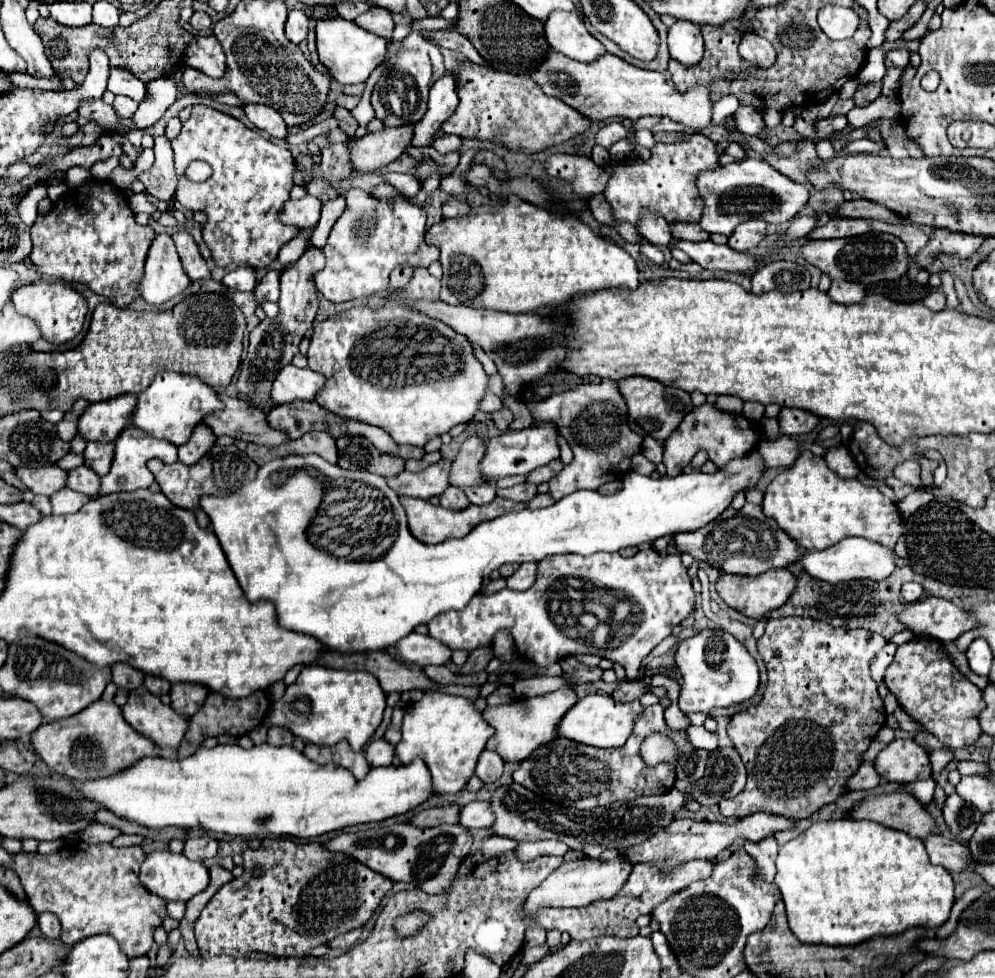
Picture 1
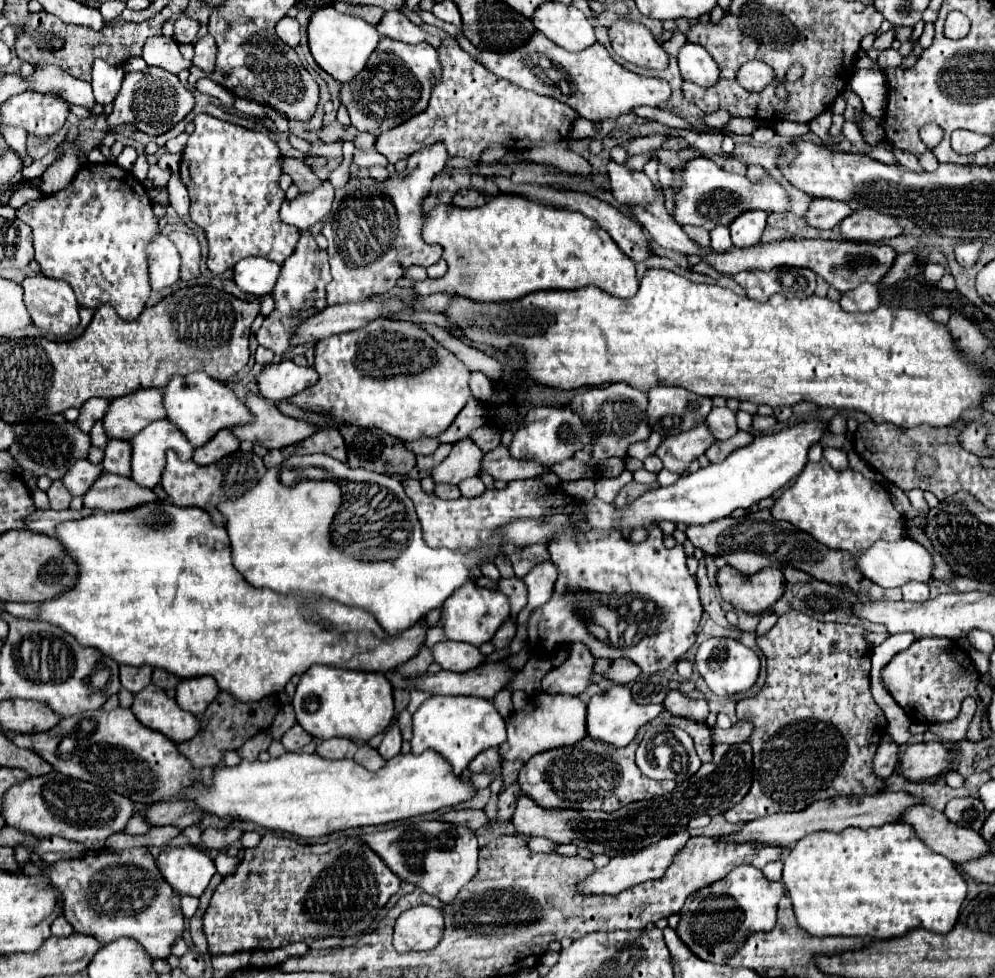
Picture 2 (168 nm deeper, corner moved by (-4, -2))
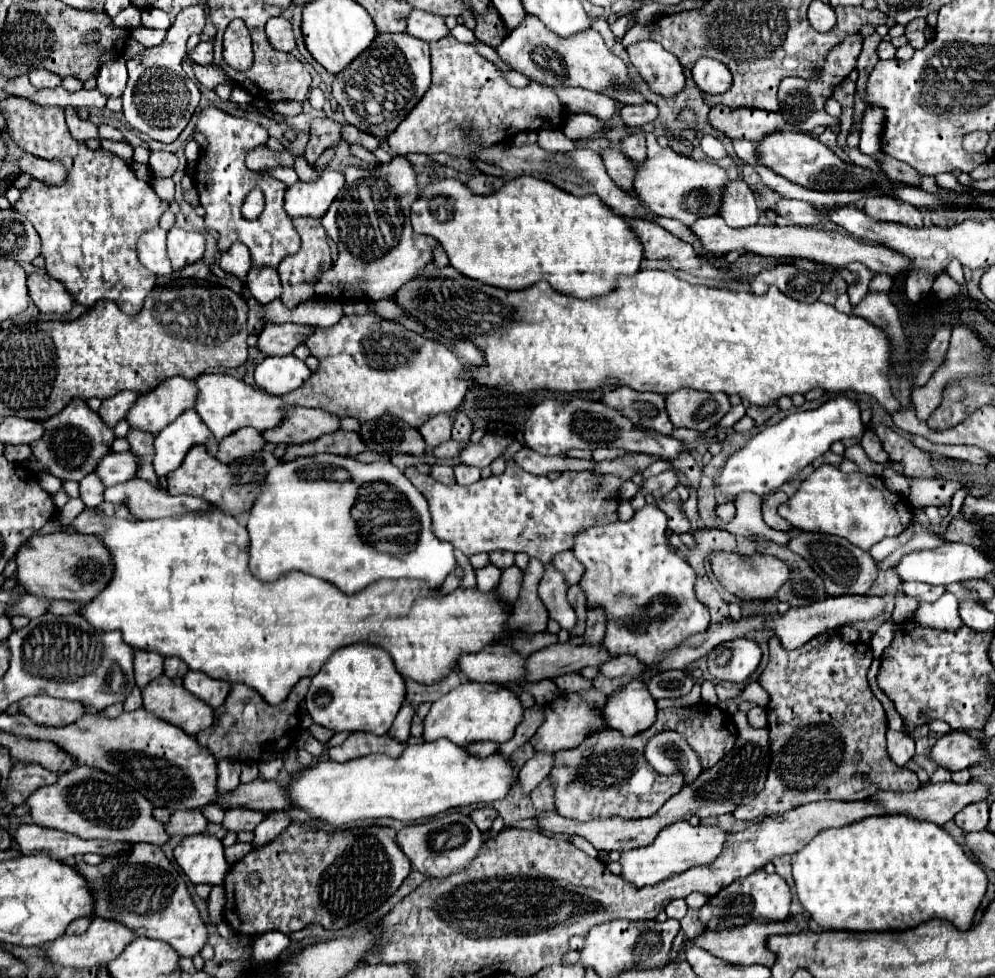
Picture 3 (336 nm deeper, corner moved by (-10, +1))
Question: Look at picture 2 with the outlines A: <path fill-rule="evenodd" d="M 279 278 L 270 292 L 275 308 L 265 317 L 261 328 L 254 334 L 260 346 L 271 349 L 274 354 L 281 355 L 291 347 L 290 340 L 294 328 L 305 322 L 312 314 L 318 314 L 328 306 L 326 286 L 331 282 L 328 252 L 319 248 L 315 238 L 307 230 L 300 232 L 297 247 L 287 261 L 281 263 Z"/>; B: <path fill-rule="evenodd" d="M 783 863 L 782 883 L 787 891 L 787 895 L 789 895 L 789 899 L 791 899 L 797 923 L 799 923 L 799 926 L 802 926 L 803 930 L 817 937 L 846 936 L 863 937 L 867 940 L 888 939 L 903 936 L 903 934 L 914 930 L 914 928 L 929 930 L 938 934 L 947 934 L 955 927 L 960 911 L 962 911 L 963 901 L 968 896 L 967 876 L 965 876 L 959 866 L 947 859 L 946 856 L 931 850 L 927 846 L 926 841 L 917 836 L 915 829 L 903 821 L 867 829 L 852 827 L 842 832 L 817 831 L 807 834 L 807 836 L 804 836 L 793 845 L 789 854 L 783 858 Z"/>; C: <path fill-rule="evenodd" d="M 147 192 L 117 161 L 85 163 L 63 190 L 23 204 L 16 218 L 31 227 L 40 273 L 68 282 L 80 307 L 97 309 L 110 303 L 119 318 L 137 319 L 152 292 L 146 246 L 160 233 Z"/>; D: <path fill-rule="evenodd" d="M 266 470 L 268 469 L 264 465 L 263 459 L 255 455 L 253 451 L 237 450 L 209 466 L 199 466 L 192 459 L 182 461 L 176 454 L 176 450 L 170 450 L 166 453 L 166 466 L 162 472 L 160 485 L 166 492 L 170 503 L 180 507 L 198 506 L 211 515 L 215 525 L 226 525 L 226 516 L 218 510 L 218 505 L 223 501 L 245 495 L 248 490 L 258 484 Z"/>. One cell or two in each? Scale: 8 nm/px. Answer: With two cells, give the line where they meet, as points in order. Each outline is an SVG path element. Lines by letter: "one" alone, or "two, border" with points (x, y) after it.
A: one
B: one
C: one
D: one

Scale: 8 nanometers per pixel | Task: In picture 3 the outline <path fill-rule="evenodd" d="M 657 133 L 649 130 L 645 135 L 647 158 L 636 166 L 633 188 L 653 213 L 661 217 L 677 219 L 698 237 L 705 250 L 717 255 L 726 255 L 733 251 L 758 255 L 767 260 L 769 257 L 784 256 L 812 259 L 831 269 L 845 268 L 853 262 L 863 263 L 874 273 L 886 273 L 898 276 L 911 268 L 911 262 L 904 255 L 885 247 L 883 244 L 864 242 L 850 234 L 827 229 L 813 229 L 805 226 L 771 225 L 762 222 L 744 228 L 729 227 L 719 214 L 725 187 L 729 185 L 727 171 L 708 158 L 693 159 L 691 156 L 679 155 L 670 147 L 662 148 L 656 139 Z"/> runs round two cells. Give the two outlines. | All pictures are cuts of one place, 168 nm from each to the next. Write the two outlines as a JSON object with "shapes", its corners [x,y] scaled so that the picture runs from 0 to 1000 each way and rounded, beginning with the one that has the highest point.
{"shapes":[[[[652,133],[649,136],[650,162],[639,170],[636,192],[638,192],[638,196],[644,201],[644,207],[661,221],[680,224],[680,226],[688,229],[688,231],[696,230],[696,228],[706,222],[716,222],[723,219],[729,191],[732,191],[734,186],[733,181],[731,181],[731,175],[721,169],[718,164],[712,162],[696,163],[694,160],[678,156],[673,150],[667,152],[661,148],[659,140],[660,136],[658,134]]],[[[725,219],[706,222],[691,233],[702,242],[709,256],[719,261],[747,257],[748,260],[762,261],[771,266],[775,266],[773,263],[782,263],[781,266],[786,266],[788,262],[807,263],[816,265],[825,271],[833,271],[835,275],[849,274],[850,271],[863,268],[880,280],[890,279],[895,282],[903,282],[916,274],[914,265],[887,249],[868,247],[868,245],[857,243],[854,239],[845,239],[837,235],[817,234],[809,231],[783,232],[783,230],[775,230],[770,227],[748,233],[737,233],[731,230]]]]}

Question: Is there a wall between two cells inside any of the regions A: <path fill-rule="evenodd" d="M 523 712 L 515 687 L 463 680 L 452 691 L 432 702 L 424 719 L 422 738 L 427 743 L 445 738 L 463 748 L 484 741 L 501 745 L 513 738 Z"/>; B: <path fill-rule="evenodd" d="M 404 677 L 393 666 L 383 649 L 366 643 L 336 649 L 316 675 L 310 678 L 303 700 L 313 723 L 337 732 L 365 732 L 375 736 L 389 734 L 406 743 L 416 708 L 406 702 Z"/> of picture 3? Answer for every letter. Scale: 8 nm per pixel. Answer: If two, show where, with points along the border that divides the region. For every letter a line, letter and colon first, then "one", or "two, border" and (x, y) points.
A: one
B: two, border (405, 701), (400, 706), (393, 722), (388, 728), (388, 733)

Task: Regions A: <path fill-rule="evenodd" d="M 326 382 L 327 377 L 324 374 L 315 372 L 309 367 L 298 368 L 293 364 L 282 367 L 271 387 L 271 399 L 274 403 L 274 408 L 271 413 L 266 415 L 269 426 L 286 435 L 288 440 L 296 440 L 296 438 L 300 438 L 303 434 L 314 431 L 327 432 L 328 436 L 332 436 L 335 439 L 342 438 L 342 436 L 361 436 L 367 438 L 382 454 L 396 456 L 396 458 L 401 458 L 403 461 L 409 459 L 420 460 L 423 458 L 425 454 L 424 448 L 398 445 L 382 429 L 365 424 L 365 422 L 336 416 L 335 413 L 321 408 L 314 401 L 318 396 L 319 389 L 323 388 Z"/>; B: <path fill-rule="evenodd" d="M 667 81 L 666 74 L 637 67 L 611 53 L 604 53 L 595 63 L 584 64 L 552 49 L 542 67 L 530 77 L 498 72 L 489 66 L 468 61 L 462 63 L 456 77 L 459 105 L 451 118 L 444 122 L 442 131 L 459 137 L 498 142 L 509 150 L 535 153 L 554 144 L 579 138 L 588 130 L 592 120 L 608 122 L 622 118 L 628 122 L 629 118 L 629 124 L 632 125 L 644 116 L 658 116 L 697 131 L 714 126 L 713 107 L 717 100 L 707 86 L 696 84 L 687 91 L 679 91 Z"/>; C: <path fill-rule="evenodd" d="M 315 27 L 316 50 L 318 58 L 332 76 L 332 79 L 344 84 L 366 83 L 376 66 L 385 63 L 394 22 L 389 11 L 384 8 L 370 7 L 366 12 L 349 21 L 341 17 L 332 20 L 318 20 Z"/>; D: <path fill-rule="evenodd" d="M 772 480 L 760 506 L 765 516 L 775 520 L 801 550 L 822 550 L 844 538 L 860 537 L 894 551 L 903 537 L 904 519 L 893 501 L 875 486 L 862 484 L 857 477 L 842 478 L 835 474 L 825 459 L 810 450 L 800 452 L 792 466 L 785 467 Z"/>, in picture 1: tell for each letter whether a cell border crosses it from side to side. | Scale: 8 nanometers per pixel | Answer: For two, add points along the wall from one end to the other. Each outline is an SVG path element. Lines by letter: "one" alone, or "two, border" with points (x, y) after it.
A: two, border (313, 401), (295, 400), (274, 405)
B: two, border (529, 77), (534, 79), (548, 95), (558, 97), (586, 115), (591, 121)
C: two, border (353, 22), (377, 35), (381, 35), (389, 41)
D: one

